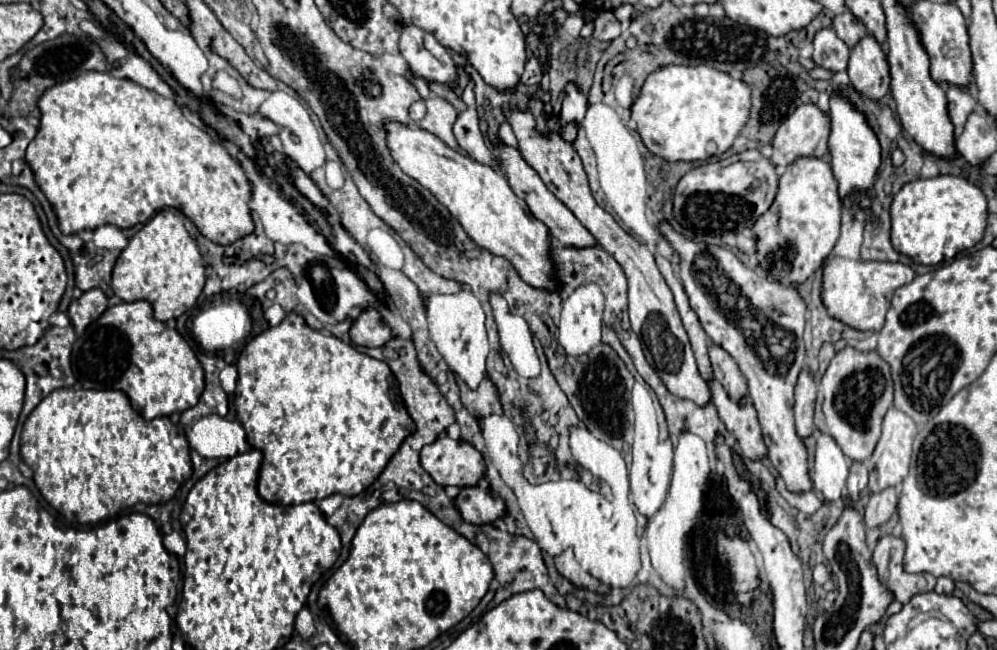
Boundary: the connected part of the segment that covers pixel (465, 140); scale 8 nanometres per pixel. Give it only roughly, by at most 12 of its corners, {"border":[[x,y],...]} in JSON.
{"border":[[471,85],[463,93],[467,109],[457,117],[453,133],[461,149],[475,161],[497,167],[479,131]]}

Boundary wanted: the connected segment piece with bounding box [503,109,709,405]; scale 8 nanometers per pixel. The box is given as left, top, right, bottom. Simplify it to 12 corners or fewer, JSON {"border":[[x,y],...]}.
{"border":[[505,109],[519,153],[617,259],[631,327],[665,387],[709,401],[655,255],[595,203],[581,159],[531,111]]}

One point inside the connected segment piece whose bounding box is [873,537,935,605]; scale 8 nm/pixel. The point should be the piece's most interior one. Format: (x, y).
(888, 556)

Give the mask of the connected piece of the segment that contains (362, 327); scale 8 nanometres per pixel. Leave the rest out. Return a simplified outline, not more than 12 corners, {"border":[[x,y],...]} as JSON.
{"border":[[369,307],[355,319],[351,339],[363,347],[383,347],[393,331]]}

